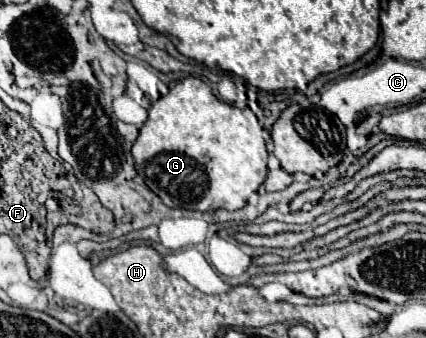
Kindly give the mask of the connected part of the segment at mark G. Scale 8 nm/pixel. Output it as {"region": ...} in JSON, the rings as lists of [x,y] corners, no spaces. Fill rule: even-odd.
{"region":[[[194,76],[180,80],[174,88],[170,88],[166,96],[152,102],[148,120],[140,128],[140,136],[134,142],[132,154],[138,174],[144,178],[146,186],[162,198],[166,206],[200,212],[242,208],[248,198],[258,192],[268,172],[268,150],[262,138],[262,126],[258,124],[258,118],[249,107],[238,108],[234,104],[218,100],[212,88]]]}

